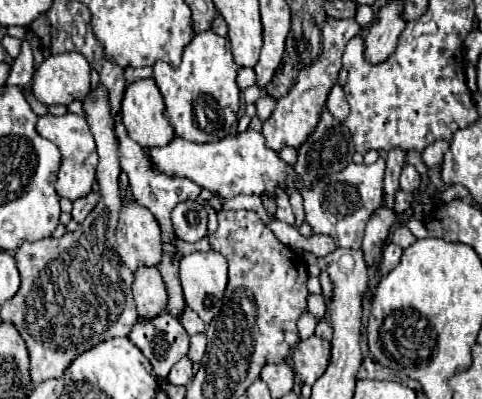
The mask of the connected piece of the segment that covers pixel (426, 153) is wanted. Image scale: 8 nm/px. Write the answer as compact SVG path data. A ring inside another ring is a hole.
M439 140L439 142L433 142L431 146L427 146L423 150L423 160L429 168L439 168L441 166L441 160L443 160L443 154L445 150L449 148L449 144L445 140Z

